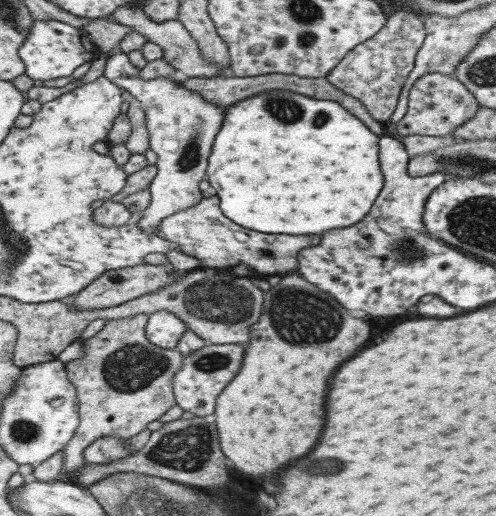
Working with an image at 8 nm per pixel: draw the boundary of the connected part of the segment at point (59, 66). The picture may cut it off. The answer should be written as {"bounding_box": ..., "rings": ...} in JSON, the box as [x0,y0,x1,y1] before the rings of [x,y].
{"bounding_box":[17,19,98,81],"rings":[[[33,19],[25,41],[17,50],[17,57],[24,66],[24,73],[31,80],[43,81],[69,77],[77,66],[85,62],[91,63],[97,58],[98,53],[94,44],[87,38],[86,32],[81,28],[59,21]]]}

